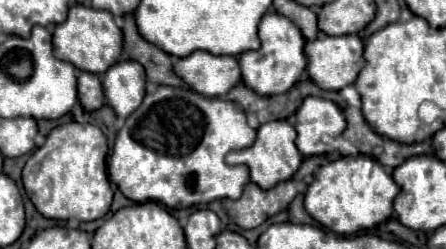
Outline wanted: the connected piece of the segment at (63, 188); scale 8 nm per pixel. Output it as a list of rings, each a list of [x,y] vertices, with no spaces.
[[[66,123],[50,131],[46,143],[36,149],[22,171],[26,195],[48,219],[96,221],[110,211],[112,189],[106,173],[108,143],[104,133],[90,123]]]

